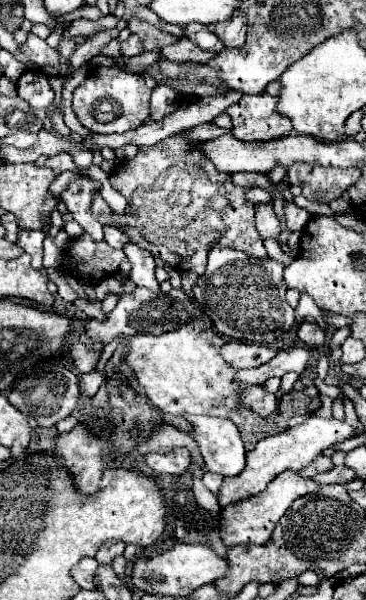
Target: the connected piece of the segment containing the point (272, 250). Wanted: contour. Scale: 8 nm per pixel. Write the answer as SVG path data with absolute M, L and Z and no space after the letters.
M274 238L264 240L264 248L268 250L268 256L270 256L272 260L278 260L278 262L284 262L284 264L290 264L290 262L292 262L292 258L286 256L286 254L280 250L278 240L274 240Z

